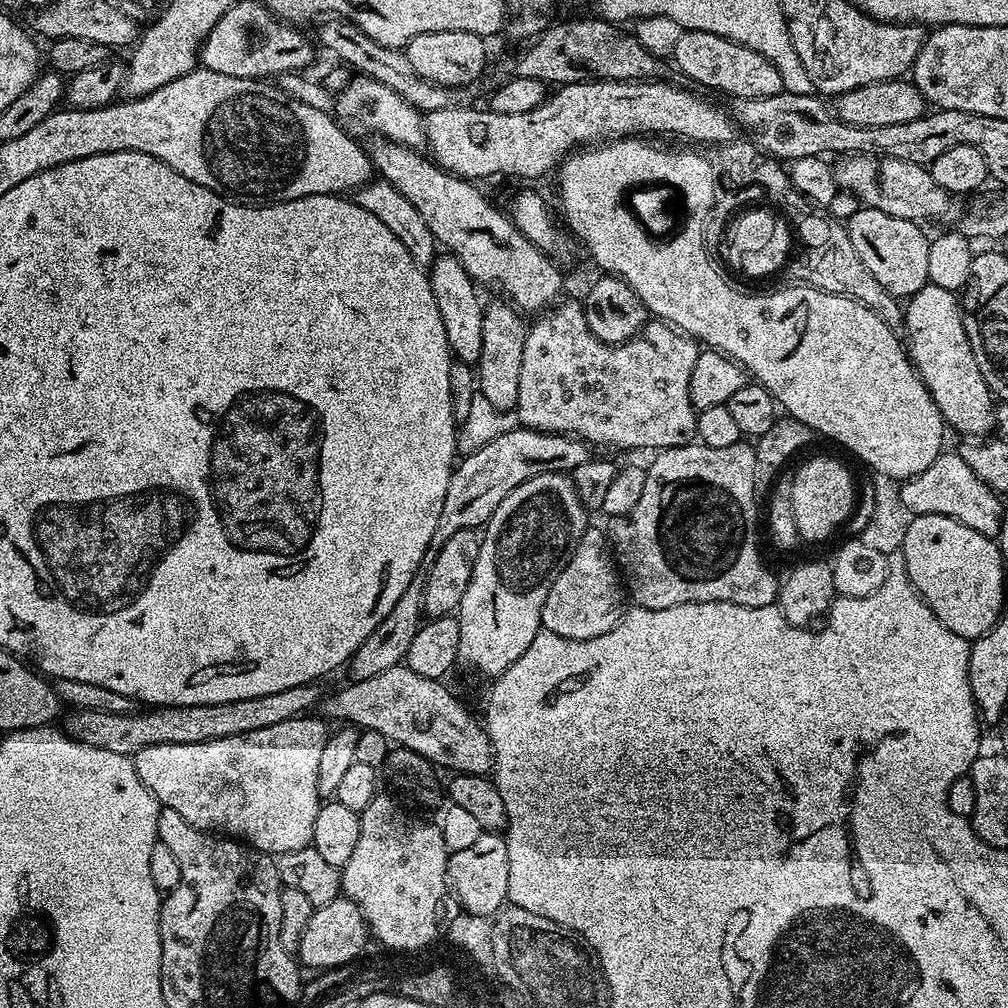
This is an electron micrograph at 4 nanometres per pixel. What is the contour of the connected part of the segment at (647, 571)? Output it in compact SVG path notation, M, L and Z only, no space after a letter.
M699 442L661 448L655 453L652 465L646 468L646 486L642 486L642 498L638 498L634 510L626 516L614 516L607 521L606 535L610 541L611 550L619 571L622 573L623 583L626 585L627 595L633 605L650 610L666 610L670 606L683 604L697 604L698 602L730 602L738 606L770 606L777 603L777 593L780 591L781 581L766 565L760 561L760 548L756 545L756 499L758 493L754 486L754 462L756 449L751 443L741 442L734 446L706 446Z

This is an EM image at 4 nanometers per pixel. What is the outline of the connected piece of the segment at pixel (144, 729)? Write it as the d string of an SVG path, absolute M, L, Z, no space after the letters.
M313 682L302 686L290 686L290 690L278 690L278 694L262 694L262 698L238 698L238 702L222 702L221 704L195 704L189 708L173 708L160 706L155 710L137 710L130 714L98 714L97 712L71 713L68 720L67 735L80 740L86 746L96 746L98 750L114 750L114 754L135 757L137 752L146 750L146 746L162 746L163 744L205 744L211 740L234 738L242 734L250 734L254 730L266 730L266 726L278 726L278 722L295 720L303 717L312 707L322 700L321 685Z

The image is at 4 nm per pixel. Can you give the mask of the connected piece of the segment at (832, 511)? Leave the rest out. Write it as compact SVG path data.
M816 456L813 460L806 461L797 472L793 471L791 477L794 522L798 522L801 541L826 539L851 514L852 503L856 500L856 488L852 485L852 476L848 473L847 466L828 456Z

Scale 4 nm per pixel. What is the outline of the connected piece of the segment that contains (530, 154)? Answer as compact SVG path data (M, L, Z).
M663 79L655 80L581 80L578 84L565 84L557 87L556 92L549 95L534 110L526 110L526 114L502 114L480 108L468 108L469 106L457 106L447 108L446 110L434 110L423 117L424 121L424 139L426 141L427 151L431 159L439 164L445 172L451 172L453 176L460 176L464 180L480 182L483 176L521 176L524 180L536 180L539 176L544 176L548 171L555 169L573 150L581 146L592 146L597 142L608 142L614 140L623 140L625 138L635 137L637 134L652 134L648 132L673 132L676 136L685 136L688 140L697 140L700 144L728 144L735 136L738 136L738 125L730 115L729 109L719 108L716 104L711 104L708 100L703 100L700 96L695 96L692 92L687 92L684 88L675 88L672 84L663 84Z

